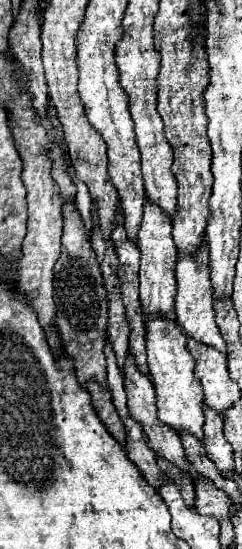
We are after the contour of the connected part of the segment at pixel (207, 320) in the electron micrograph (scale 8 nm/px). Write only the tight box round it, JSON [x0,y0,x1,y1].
[176,243,226,353]

